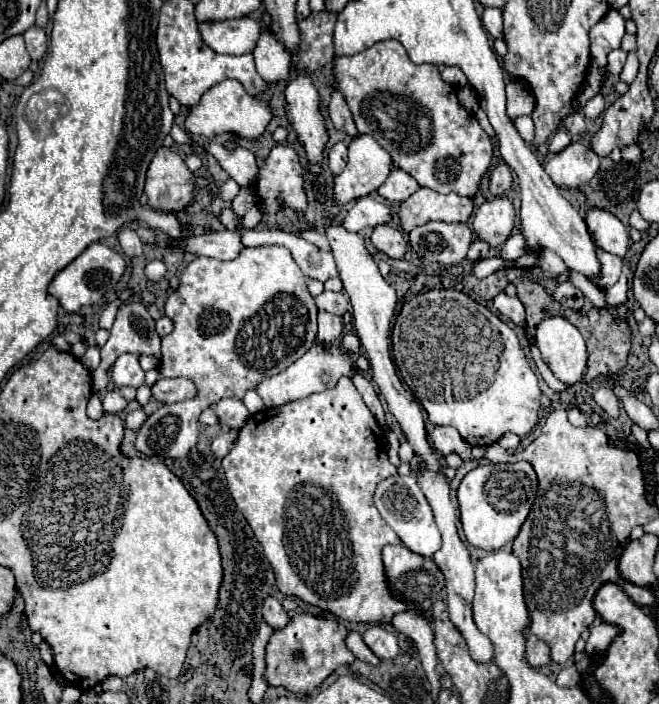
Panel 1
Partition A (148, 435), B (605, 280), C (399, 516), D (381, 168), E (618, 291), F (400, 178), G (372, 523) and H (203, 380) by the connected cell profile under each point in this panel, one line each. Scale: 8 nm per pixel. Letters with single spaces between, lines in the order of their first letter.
A H
B
C
D
E
F
G

